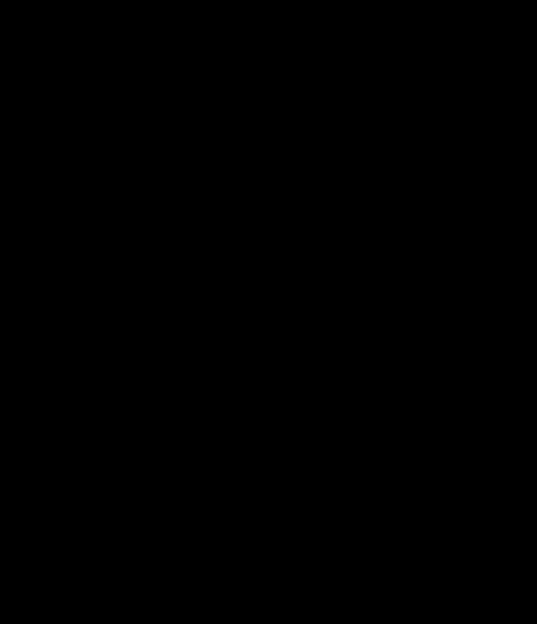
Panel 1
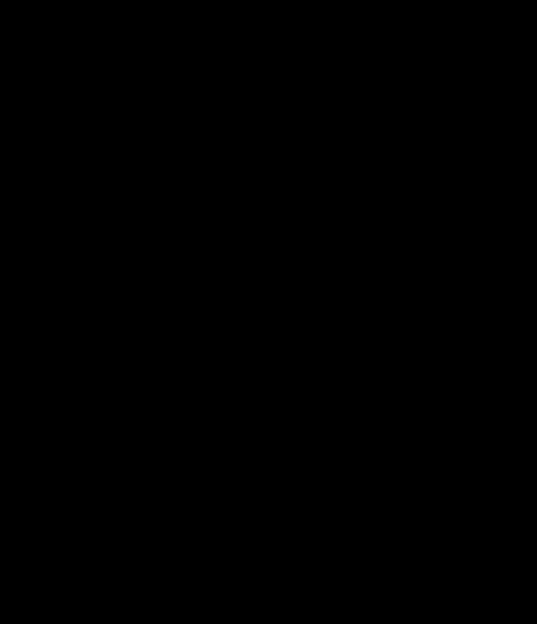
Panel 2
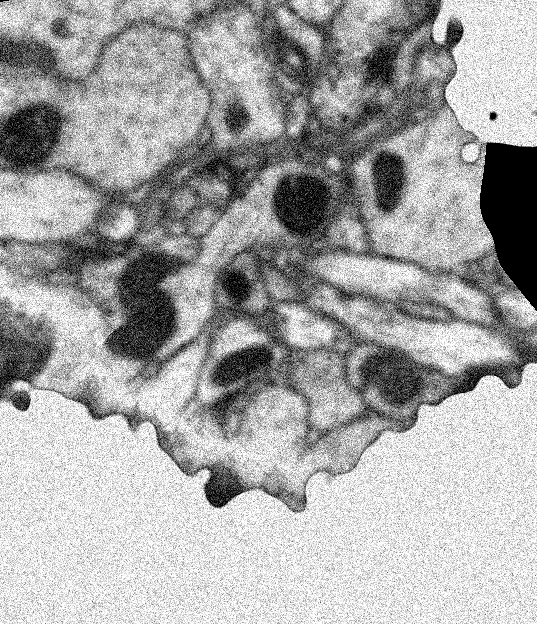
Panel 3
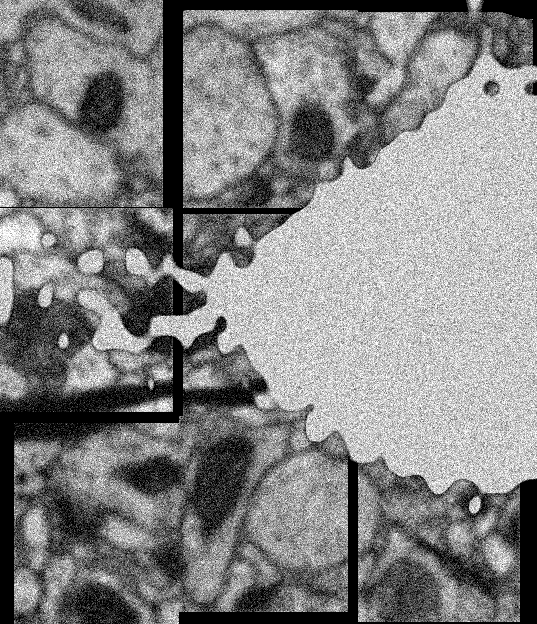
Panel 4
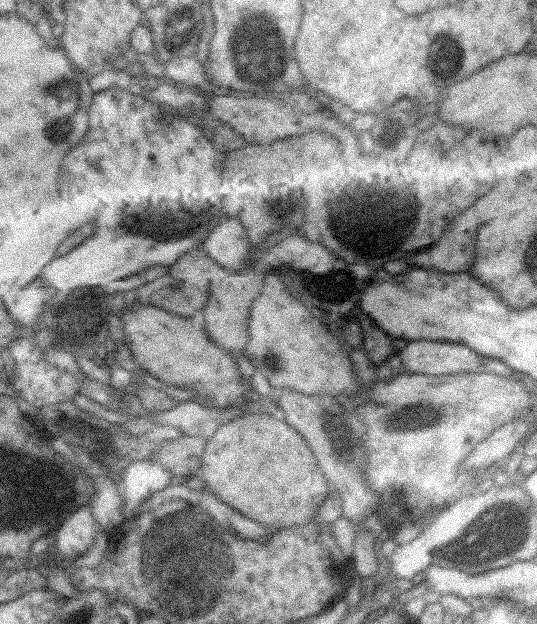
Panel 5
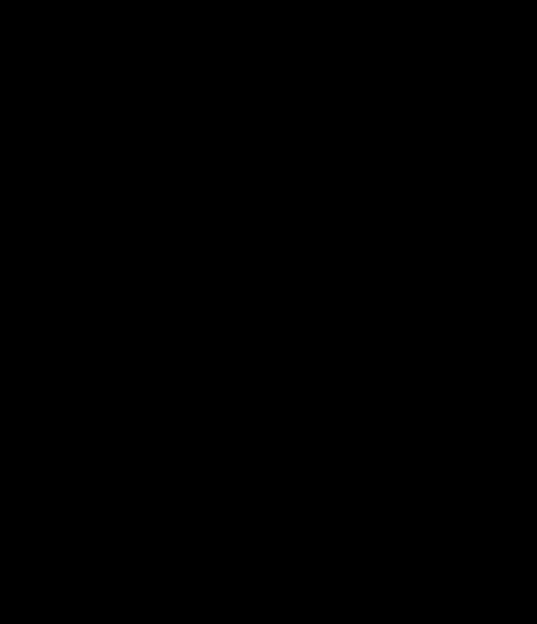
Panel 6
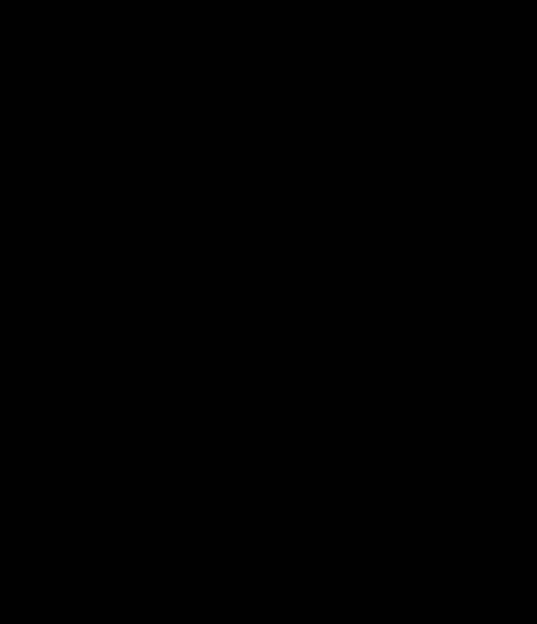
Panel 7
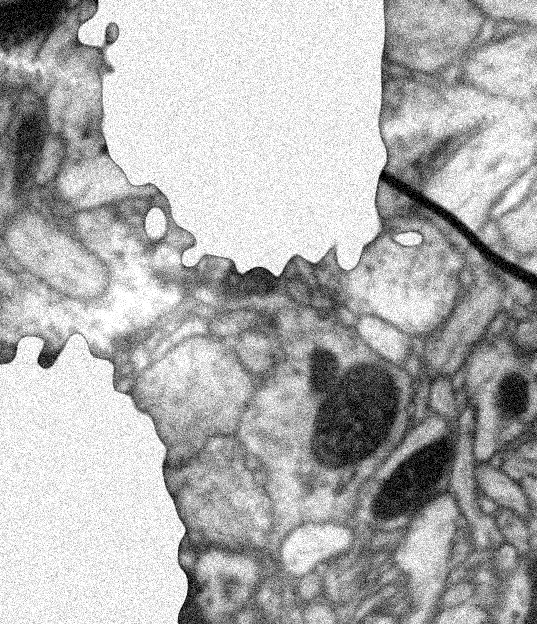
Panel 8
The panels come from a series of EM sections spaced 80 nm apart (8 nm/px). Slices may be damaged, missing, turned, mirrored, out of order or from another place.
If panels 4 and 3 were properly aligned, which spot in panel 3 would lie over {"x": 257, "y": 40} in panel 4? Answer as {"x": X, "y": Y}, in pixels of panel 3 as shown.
{"x": 188, "y": 29}

